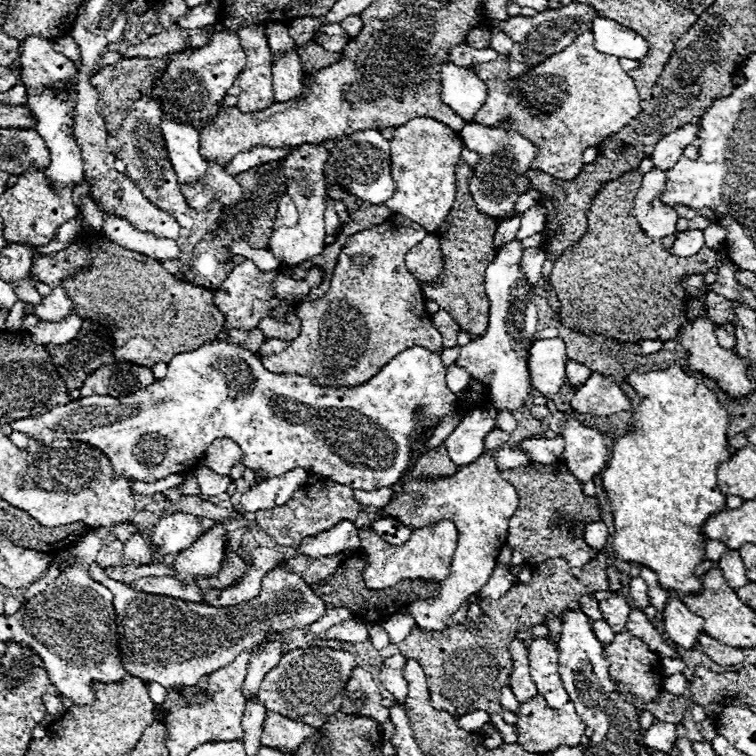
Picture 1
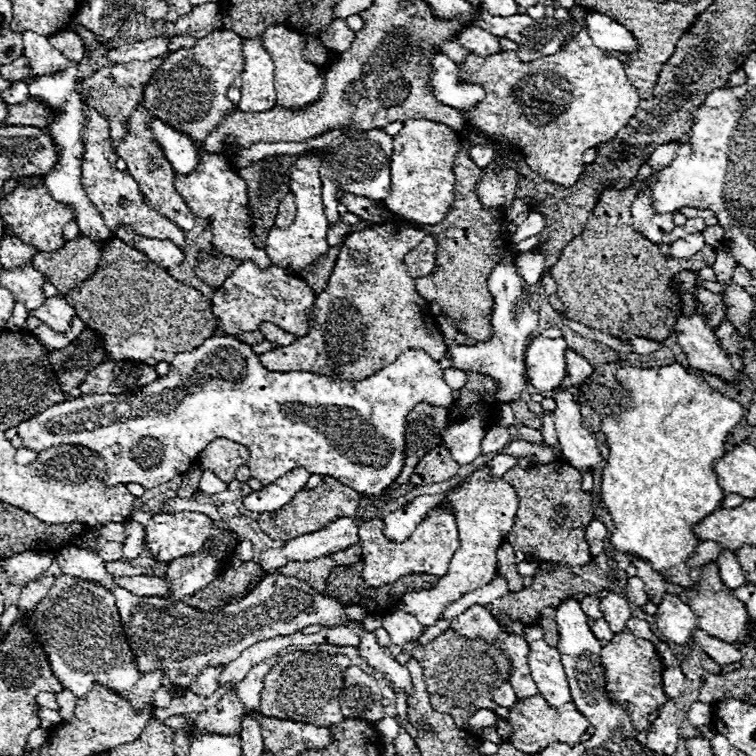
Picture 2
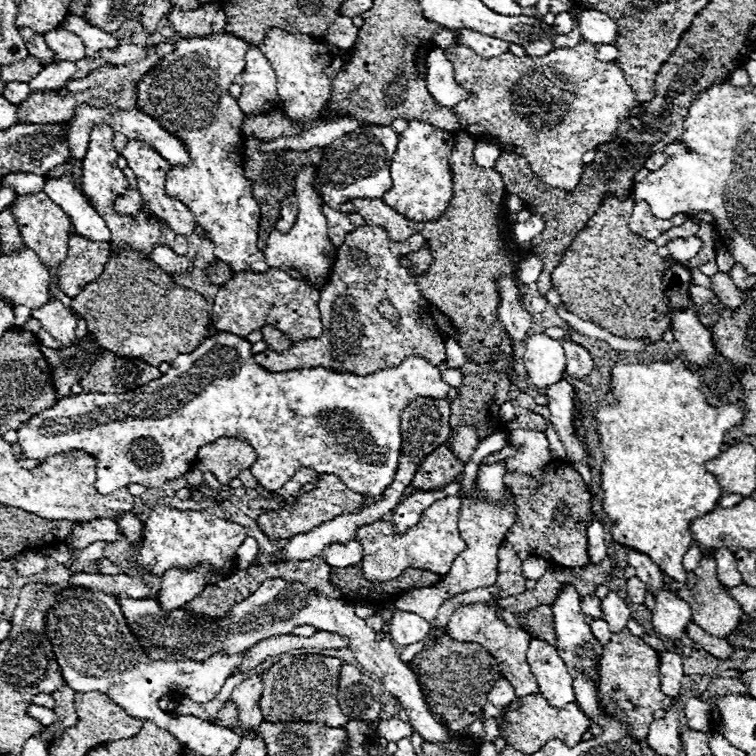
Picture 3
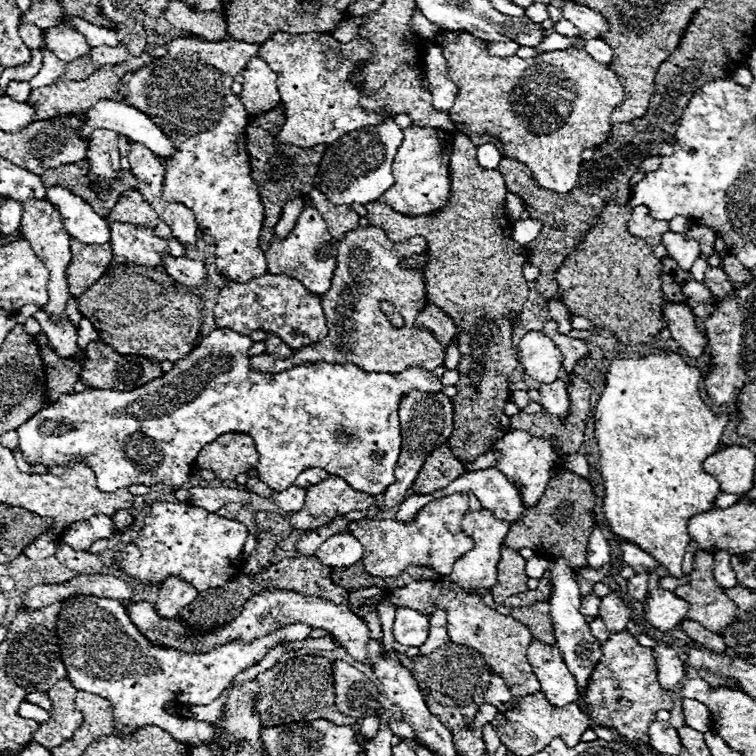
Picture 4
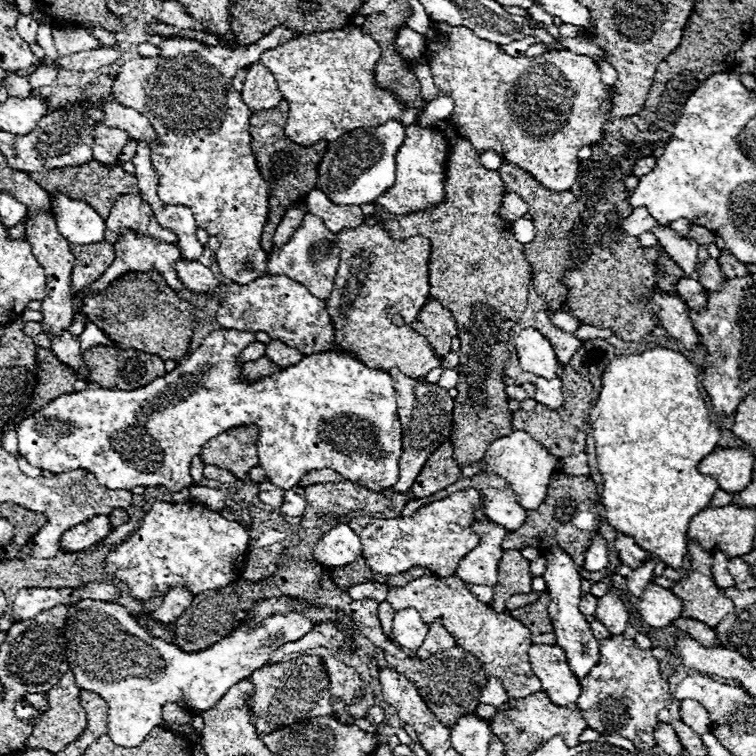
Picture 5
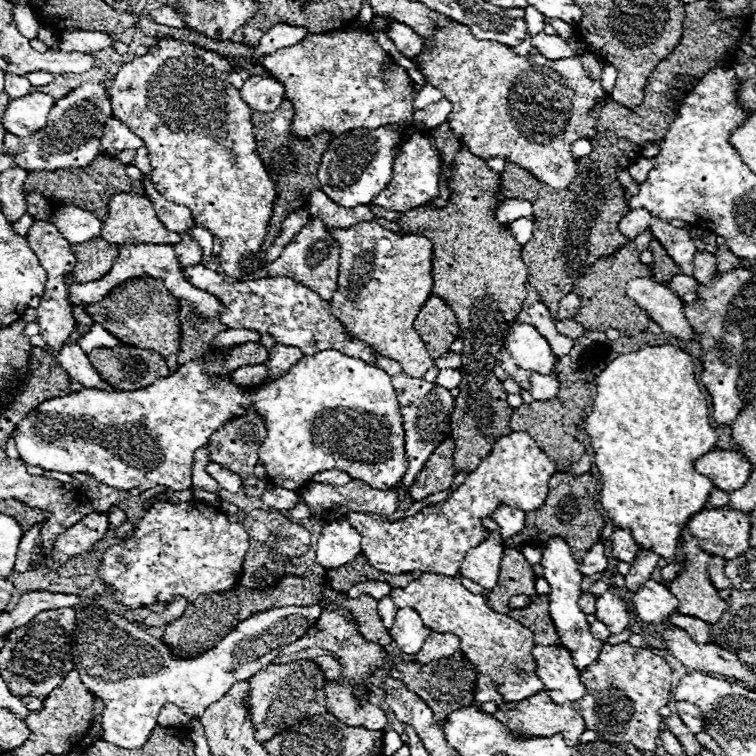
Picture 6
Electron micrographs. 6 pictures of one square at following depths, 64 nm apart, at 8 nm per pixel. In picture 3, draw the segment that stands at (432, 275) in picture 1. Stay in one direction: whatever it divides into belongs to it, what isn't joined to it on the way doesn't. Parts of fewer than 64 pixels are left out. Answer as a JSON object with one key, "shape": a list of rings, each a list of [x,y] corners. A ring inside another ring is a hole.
{"shape":[[[428,244],[422,246],[422,250],[416,250],[414,254],[406,254],[406,266],[410,270],[410,274],[414,276],[420,276],[422,272],[426,272],[432,264],[432,254],[430,254],[430,248]]]}

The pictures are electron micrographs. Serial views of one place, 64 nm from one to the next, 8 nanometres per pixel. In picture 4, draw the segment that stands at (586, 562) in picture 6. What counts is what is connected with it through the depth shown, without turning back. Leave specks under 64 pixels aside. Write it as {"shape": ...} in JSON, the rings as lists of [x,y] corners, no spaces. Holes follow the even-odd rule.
{"shape":[[[594,526],[592,534],[588,538],[588,566],[600,568],[600,566],[608,564],[608,560],[610,560],[608,542],[606,542],[602,530],[598,526]]]}

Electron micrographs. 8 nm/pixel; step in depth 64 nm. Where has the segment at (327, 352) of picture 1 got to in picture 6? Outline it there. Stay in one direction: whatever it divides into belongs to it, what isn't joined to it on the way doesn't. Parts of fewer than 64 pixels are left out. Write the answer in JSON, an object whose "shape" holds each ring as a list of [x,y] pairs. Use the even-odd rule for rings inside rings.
{"shape":[[[360,222],[358,226],[346,230],[330,230],[330,234],[340,244],[340,274],[338,290],[334,292],[330,306],[336,318],[346,326],[348,334],[354,334],[360,342],[374,346],[374,352],[394,358],[406,374],[412,378],[422,378],[426,370],[434,366],[434,358],[428,354],[424,340],[414,330],[414,316],[418,316],[424,302],[430,298],[432,290],[432,242],[424,236],[400,236],[392,230],[384,230],[374,222]],[[266,364],[242,366],[234,372],[234,382],[240,384],[240,386],[256,386],[256,384],[262,384],[266,376],[268,376],[268,366]]]}

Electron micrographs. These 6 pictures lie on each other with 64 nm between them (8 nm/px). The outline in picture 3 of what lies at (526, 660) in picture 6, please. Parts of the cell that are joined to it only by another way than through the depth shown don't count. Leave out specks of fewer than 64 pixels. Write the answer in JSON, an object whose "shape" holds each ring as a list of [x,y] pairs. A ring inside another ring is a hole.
{"shape":[[[480,602],[460,606],[450,616],[446,632],[450,634],[450,638],[454,638],[458,642],[474,642],[474,644],[484,646],[490,654],[494,654],[494,658],[500,662],[500,670],[502,670],[504,678],[514,686],[514,692],[516,692],[518,698],[538,694],[538,682],[532,676],[530,666],[526,662],[526,650],[528,650],[528,644],[530,644],[530,634],[522,628],[510,628],[502,618],[496,616],[494,608],[484,606]]]}

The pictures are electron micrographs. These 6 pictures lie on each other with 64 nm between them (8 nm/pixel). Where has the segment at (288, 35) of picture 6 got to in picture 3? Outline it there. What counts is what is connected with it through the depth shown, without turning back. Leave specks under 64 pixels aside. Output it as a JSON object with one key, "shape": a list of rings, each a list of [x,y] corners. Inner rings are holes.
{"shape":[[[230,32],[210,38],[178,40],[176,50],[166,54],[138,84],[138,108],[184,140],[192,160],[188,166],[170,168],[166,194],[190,206],[198,226],[210,234],[214,256],[230,264],[234,272],[244,268],[266,272],[268,264],[264,252],[256,246],[260,210],[242,166],[244,144],[240,144],[240,124],[244,112],[228,94],[228,86],[244,70],[246,50],[248,44]]]}

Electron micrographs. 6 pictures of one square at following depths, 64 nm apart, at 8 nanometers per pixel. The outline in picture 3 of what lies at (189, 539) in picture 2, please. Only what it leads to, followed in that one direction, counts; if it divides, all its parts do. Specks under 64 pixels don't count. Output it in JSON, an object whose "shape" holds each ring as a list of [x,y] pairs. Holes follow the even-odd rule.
{"shape":[[[158,506],[144,522],[144,536],[140,550],[134,558],[142,564],[144,570],[152,574],[164,574],[168,568],[190,568],[198,562],[210,562],[212,574],[208,576],[210,584],[226,578],[236,568],[236,550],[244,542],[246,530],[240,524],[216,518],[202,510],[176,510],[168,506]]]}

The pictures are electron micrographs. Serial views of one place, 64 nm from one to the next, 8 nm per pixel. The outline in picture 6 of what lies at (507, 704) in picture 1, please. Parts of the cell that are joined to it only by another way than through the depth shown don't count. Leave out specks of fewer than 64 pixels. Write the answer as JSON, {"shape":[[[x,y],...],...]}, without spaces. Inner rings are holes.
{"shape":[[[478,674],[478,686],[476,686],[476,694],[474,700],[480,702],[494,702],[494,704],[504,704],[504,698],[498,694],[498,688],[494,686],[494,680],[488,678],[486,674]]]}

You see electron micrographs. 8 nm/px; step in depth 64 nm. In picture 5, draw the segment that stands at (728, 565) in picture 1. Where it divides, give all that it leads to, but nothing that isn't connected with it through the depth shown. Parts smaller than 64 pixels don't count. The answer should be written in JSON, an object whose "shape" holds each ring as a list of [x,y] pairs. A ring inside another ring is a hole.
{"shape":[[[716,552],[714,554],[714,562],[712,562],[712,578],[716,582],[716,586],[720,588],[730,588],[734,586],[734,578],[728,572],[728,556],[724,552]]]}

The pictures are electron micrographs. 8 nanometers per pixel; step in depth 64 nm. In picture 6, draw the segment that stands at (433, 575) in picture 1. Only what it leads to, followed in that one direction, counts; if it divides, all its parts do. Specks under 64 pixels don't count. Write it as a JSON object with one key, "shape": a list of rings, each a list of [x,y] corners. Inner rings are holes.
{"shape":[[[512,432],[498,442],[494,442],[490,456],[486,456],[480,466],[466,478],[466,482],[450,494],[448,500],[440,504],[426,506],[420,510],[416,516],[402,518],[396,522],[380,522],[374,520],[370,514],[360,514],[360,512],[350,512],[346,514],[346,520],[362,534],[362,554],[366,556],[368,564],[376,568],[378,572],[390,572],[390,574],[404,574],[404,572],[432,572],[432,574],[442,574],[442,576],[456,576],[460,570],[460,564],[466,556],[466,552],[486,540],[486,528],[482,526],[480,518],[482,516],[492,516],[492,510],[504,502],[510,506],[518,506],[524,512],[538,510],[546,496],[548,496],[548,480],[556,472],[554,460],[550,460],[540,446],[532,440],[528,432]]]}

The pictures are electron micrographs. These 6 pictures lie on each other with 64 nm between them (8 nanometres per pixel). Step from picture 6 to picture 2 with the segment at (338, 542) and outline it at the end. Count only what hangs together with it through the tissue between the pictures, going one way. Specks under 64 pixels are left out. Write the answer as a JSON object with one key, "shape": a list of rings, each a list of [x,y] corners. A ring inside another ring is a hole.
{"shape":[[[358,544],[346,548],[346,550],[340,550],[340,552],[334,552],[330,558],[334,558],[338,562],[338,566],[348,566],[348,564],[354,564],[358,562],[362,556],[362,550]]]}

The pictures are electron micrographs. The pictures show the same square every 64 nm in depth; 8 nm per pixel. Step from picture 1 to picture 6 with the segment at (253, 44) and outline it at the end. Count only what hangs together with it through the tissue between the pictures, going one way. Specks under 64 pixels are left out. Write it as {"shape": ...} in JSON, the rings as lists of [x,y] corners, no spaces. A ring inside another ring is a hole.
{"shape":[[[252,74],[244,80],[240,94],[244,102],[256,112],[272,112],[284,100],[282,84],[278,84],[274,78],[264,78],[258,74]]]}

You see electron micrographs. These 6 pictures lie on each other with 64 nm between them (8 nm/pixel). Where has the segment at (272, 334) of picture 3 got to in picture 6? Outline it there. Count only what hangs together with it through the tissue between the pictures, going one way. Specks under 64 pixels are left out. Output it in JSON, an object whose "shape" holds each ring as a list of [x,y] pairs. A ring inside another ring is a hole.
{"shape":[[[284,344],[272,346],[270,354],[268,354],[268,378],[266,380],[274,380],[274,378],[282,376],[302,356],[304,354],[298,348],[294,348],[294,346],[284,346]]]}

